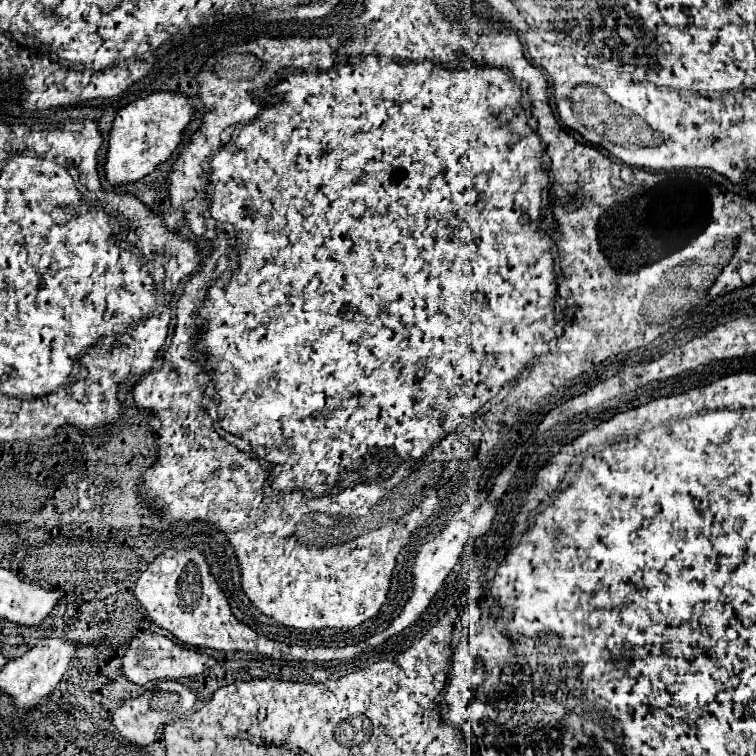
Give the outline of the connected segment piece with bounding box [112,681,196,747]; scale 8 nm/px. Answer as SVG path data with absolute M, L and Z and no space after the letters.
M158 681L152 683L150 689L146 689L142 695L134 699L126 699L112 715L112 725L118 729L118 733L136 745L150 745L156 741L156 733L166 723L174 723L176 719L182 719L188 711L192 711L196 705L196 695L190 687L178 683L178 681Z

